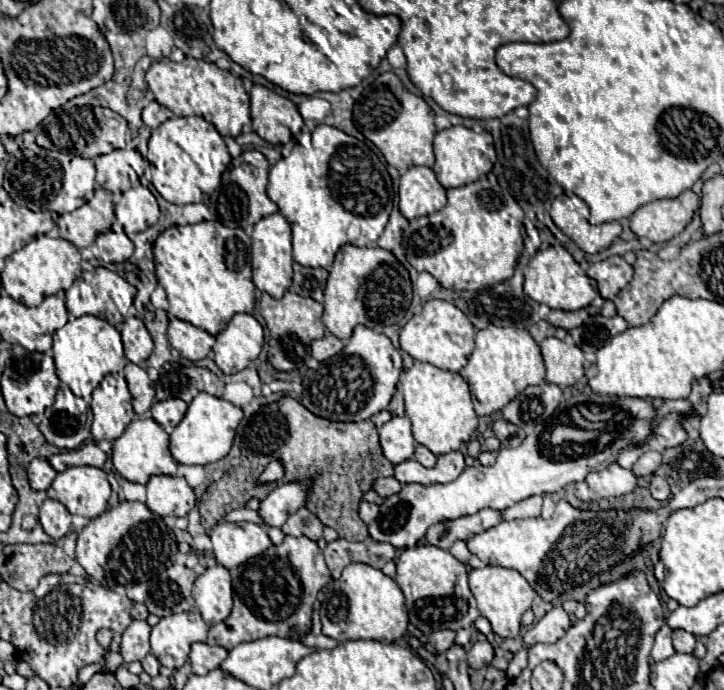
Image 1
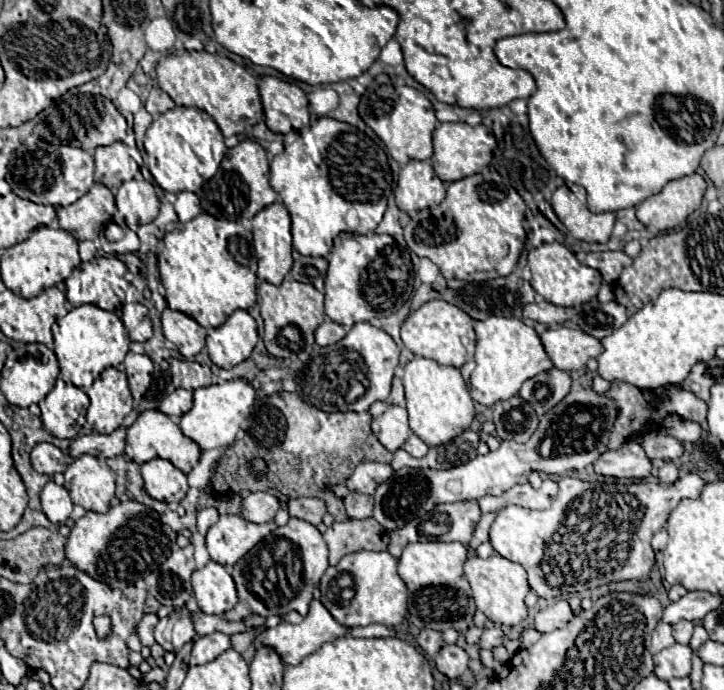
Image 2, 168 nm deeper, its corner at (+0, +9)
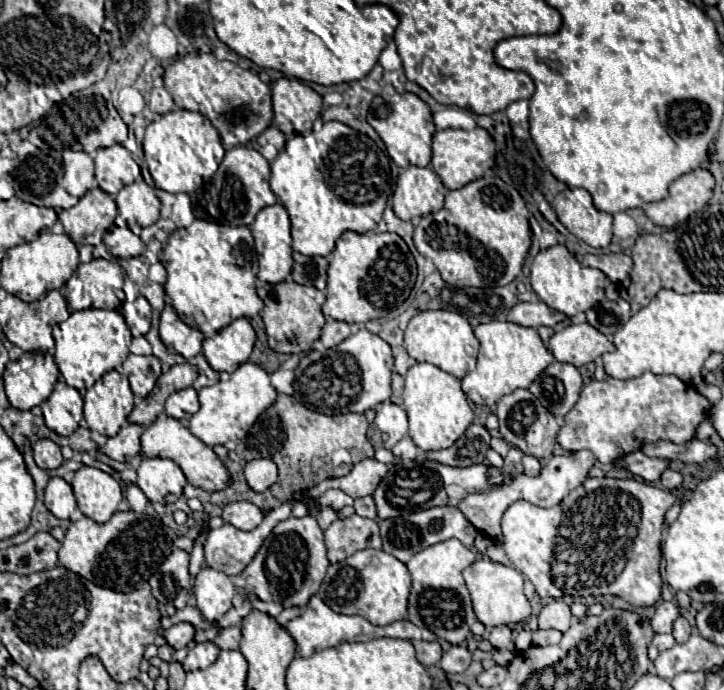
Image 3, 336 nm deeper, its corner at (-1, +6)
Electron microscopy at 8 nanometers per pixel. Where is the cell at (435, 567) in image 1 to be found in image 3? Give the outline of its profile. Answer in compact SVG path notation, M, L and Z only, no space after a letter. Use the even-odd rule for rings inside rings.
M446 539L442 543L430 545L418 551L408 561L408 571L412 575L412 591L408 601L410 621L418 627L432 631L438 639L444 639L452 645L460 645L470 635L470 625L476 621L472 611L470 595L462 579L462 571L474 563L476 555L464 547L458 539Z

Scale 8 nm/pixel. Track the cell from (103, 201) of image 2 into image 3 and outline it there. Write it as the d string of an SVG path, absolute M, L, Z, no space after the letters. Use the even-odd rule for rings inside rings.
M96 181L94 189L70 209L56 209L58 221L64 225L66 235L76 245L102 245L102 235L116 219L114 197L104 193Z

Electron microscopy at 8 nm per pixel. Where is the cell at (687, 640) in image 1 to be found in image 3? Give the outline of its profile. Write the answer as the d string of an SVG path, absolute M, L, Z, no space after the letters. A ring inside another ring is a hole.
M680 615L676 621L674 621L674 639L678 641L678 643L684 643L688 637L690 637L690 623Z

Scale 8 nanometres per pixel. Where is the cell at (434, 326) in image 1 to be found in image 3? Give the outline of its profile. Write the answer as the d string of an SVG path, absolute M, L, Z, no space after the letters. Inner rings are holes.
M450 311L418 313L416 317L410 319L410 323L406 327L404 347L412 359L432 363L458 379L462 379L466 373L470 373L476 367L478 339L474 337L470 323L460 313L450 313Z

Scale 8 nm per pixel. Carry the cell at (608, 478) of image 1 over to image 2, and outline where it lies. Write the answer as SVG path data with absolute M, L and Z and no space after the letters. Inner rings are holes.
M625 442L617 450L607 450L593 464L595 472L613 478L647 478L651 462L637 442Z

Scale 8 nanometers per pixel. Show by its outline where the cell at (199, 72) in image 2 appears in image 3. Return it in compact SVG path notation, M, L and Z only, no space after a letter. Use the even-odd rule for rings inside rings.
M212 53L188 55L166 67L164 87L172 95L174 103L188 111L198 111L210 119L220 133L224 145L234 147L256 139L268 129L274 119L272 91L252 71L246 71L230 61L218 61Z

